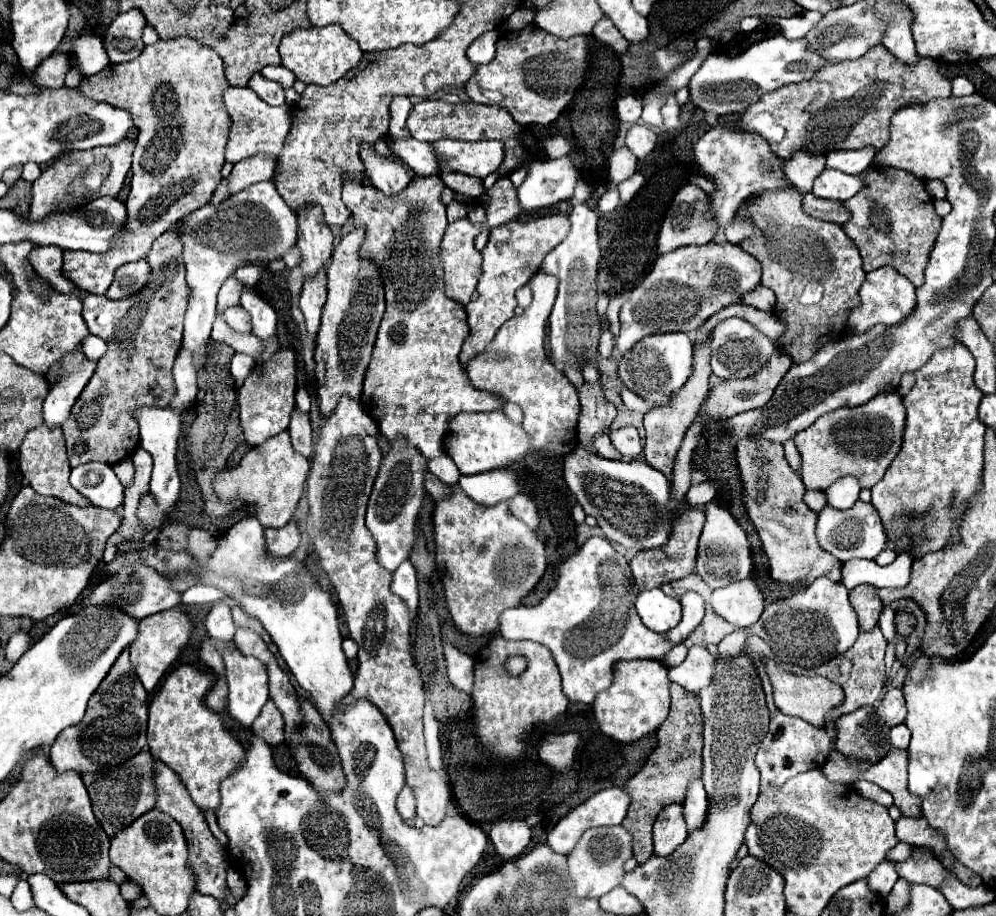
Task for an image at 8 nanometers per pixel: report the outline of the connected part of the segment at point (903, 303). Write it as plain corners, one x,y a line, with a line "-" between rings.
881,267
881,269
867,273
865,283
859,289
859,297
861,297
861,305
857,309
853,309
849,315
849,333
853,333
853,335
863,333
877,323
895,325
895,323
903,321
915,307
911,281
907,281
907,277
903,277
899,271
895,271
891,267

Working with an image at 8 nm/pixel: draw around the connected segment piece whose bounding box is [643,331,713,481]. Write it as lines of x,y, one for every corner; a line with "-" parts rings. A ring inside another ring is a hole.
713,331
707,335
705,341
695,343
693,345
693,359
695,359
695,367
691,373
691,379
687,379
687,385
683,385
679,391
675,391
675,395
669,395
669,401
661,407
651,409
649,413
645,413
645,461
655,467
657,471
661,471
663,475
667,475
667,479
673,481
673,463
675,463
675,455
683,443
683,435
687,433
687,427
693,423
703,399
707,397
709,391
709,375
711,375
711,367
709,367
709,359
711,359
711,337

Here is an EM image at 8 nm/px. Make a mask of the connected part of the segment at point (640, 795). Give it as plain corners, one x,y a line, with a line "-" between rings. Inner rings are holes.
671,685
671,713
657,729
657,739
659,745
649,755
645,767
625,785
625,791
631,795
631,807
621,825
633,835
633,855
637,863
645,863
653,853
651,827
657,813
671,803
683,803
687,795
687,783
701,777
703,711
695,693
685,691
681,685

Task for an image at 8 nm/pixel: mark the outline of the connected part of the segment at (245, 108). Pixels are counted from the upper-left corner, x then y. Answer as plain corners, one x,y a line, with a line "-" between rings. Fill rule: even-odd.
229,87
223,93
223,101
225,101
229,117
233,121
229,143
227,143
227,149
225,149
225,161
235,165
235,163
239,163
247,157
255,157
259,153
271,155
277,161
275,175
279,175
279,151
283,149
283,139
287,137
287,131
291,129
291,109
289,109
289,105
271,107
265,101
261,101
255,95
255,91
251,91
249,87
241,87
241,89
239,87

